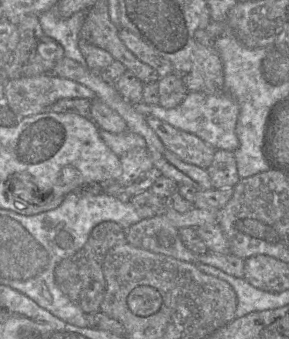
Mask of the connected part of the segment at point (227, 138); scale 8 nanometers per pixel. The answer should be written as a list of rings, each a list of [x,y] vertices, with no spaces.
[[[227,91],[221,94],[188,92],[185,99],[171,109],[166,109],[160,105],[146,104],[145,102],[133,105],[142,115],[155,117],[180,130],[192,133],[215,149],[235,152],[239,147],[239,139],[236,134],[239,105]]]

